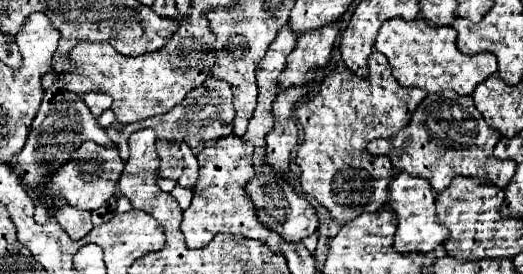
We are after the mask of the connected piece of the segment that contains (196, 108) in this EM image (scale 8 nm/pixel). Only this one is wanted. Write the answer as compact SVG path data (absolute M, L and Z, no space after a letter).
M209 77L201 87L197 87L195 91L191 91L191 95L187 95L187 99L183 99L183 103L179 103L179 107L175 107L175 111L169 111L167 115L159 115L159 119L145 119L139 123L129 123L123 125L119 121L115 121L111 127L105 129L107 137L119 147L121 159L127 159L127 139L133 131L143 129L143 127L151 127L157 133L157 155L161 159L161 167L157 171L159 177L165 179L173 179L177 181L183 173L183 155L181 155L181 143L187 143L187 139L195 137L195 143L199 143L203 139L203 143L213 143L215 139L227 137L233 133L233 105L231 105L233 93L231 87L219 79Z

